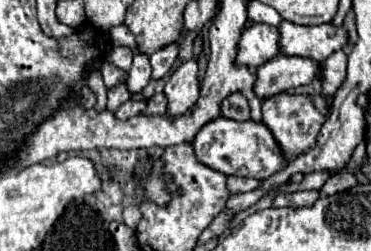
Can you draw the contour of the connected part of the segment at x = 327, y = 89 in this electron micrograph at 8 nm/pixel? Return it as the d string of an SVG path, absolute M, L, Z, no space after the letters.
M343 50L334 52L324 61L324 78L322 78L322 98L328 108L332 108L334 92L342 86L346 78L347 55Z

